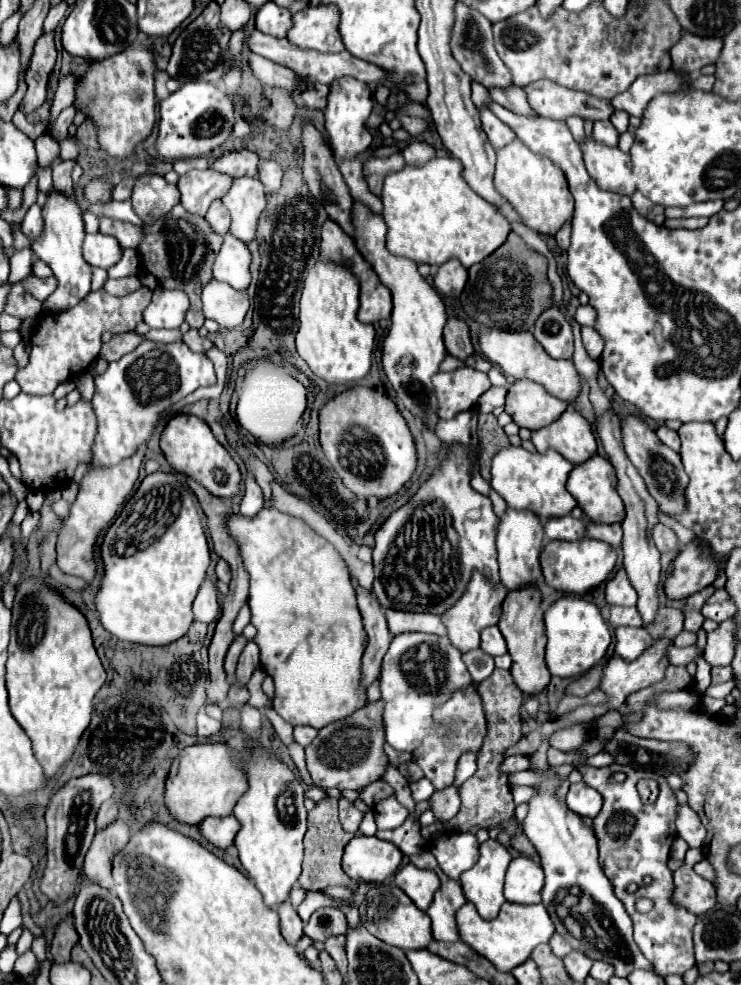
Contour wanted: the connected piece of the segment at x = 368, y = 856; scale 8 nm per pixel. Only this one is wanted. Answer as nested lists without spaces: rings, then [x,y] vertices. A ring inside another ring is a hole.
[[[358,834],[344,850],[342,868],[352,880],[380,884],[400,868],[402,858],[404,854],[392,842]]]

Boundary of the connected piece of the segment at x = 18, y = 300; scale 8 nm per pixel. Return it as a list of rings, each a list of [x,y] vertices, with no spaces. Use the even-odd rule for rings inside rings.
[[[14,284],[10,290],[10,296],[8,296],[6,312],[10,316],[18,316],[20,320],[26,320],[26,318],[32,318],[42,312],[42,302],[38,302],[34,296],[30,296],[22,288],[22,284]]]

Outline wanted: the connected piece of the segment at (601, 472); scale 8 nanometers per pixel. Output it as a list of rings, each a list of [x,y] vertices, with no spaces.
[[[592,456],[586,462],[574,466],[574,470],[568,476],[566,482],[566,490],[576,498],[578,506],[582,508],[582,512],[592,520],[592,522],[600,522],[600,524],[614,524],[614,522],[622,522],[624,520],[624,502],[618,494],[616,488],[618,480],[616,480],[616,472],[610,464],[610,460],[602,458],[602,456]]]

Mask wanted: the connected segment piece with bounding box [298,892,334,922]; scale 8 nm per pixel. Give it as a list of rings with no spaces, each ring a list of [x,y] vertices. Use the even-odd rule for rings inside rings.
[[[310,892],[310,894],[306,894],[306,900],[298,908],[298,914],[302,916],[302,922],[308,922],[308,918],[312,916],[312,912],[316,912],[320,906],[334,906],[334,902],[328,900],[322,892]]]

